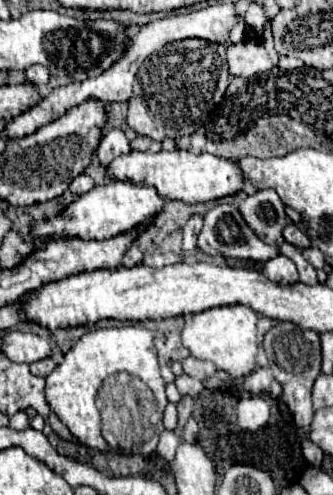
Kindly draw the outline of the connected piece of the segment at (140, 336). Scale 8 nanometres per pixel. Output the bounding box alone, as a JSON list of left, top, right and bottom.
[46,327,166,451]

